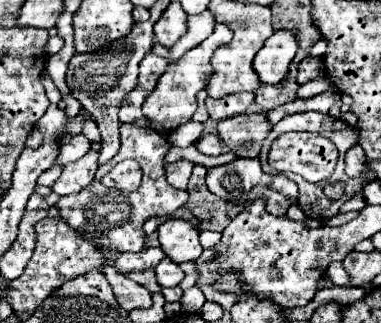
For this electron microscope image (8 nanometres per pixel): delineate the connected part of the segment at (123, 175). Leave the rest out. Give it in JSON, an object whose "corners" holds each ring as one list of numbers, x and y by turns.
{"corners":[[126,159,122,163,118,163,110,173,106,173,104,177,104,185,108,187,120,187,122,191,136,191,142,179,142,171,136,165,136,161]]}

